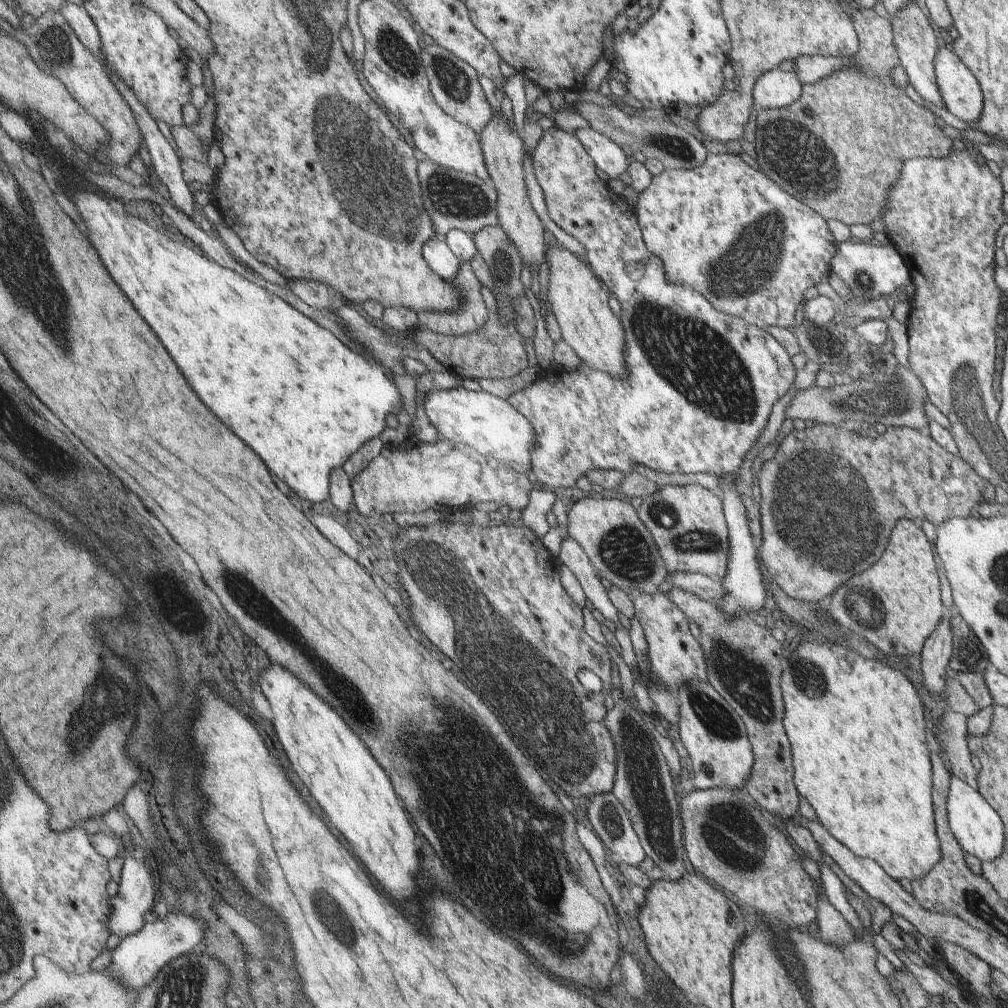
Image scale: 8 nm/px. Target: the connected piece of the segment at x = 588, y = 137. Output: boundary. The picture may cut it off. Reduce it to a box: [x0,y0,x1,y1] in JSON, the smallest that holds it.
[573,126,630,180]

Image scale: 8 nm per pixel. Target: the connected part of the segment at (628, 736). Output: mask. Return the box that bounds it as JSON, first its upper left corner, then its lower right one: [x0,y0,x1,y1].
[603,698,685,880]

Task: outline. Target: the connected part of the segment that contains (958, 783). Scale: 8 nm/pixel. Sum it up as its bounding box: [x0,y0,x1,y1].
[946,774,1004,862]

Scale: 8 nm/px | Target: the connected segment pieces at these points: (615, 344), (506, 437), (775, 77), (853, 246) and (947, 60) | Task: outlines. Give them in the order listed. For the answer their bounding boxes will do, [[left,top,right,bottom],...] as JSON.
[[546,246,628,379],[422,386,536,472],[753,69,802,109],[829,239,912,302],[933,46,981,124]]

